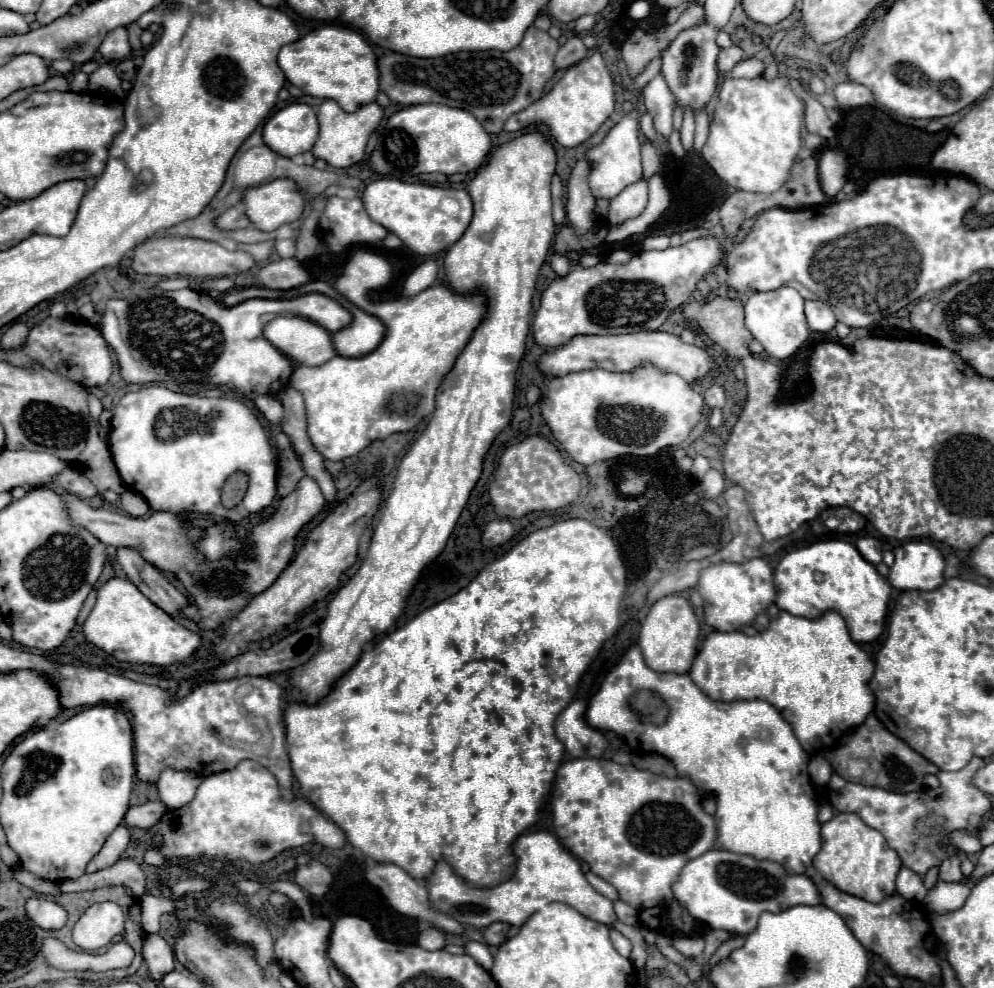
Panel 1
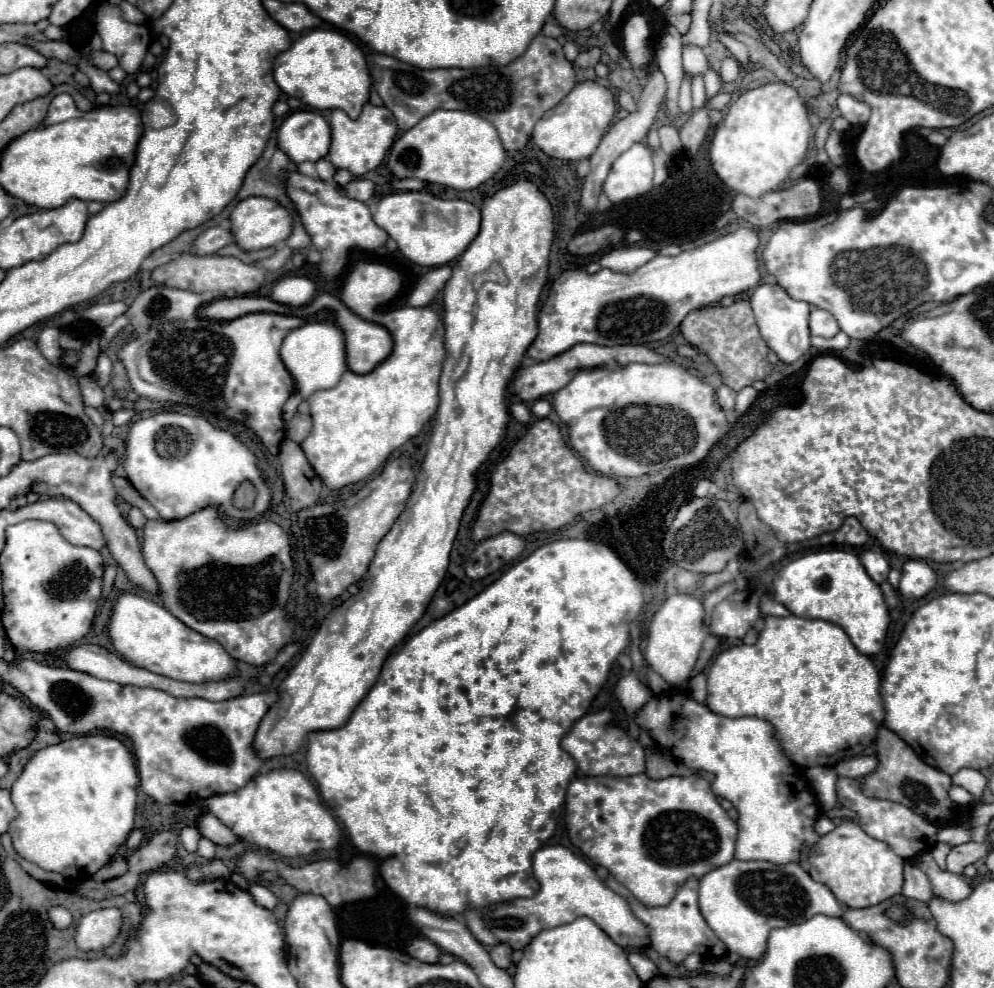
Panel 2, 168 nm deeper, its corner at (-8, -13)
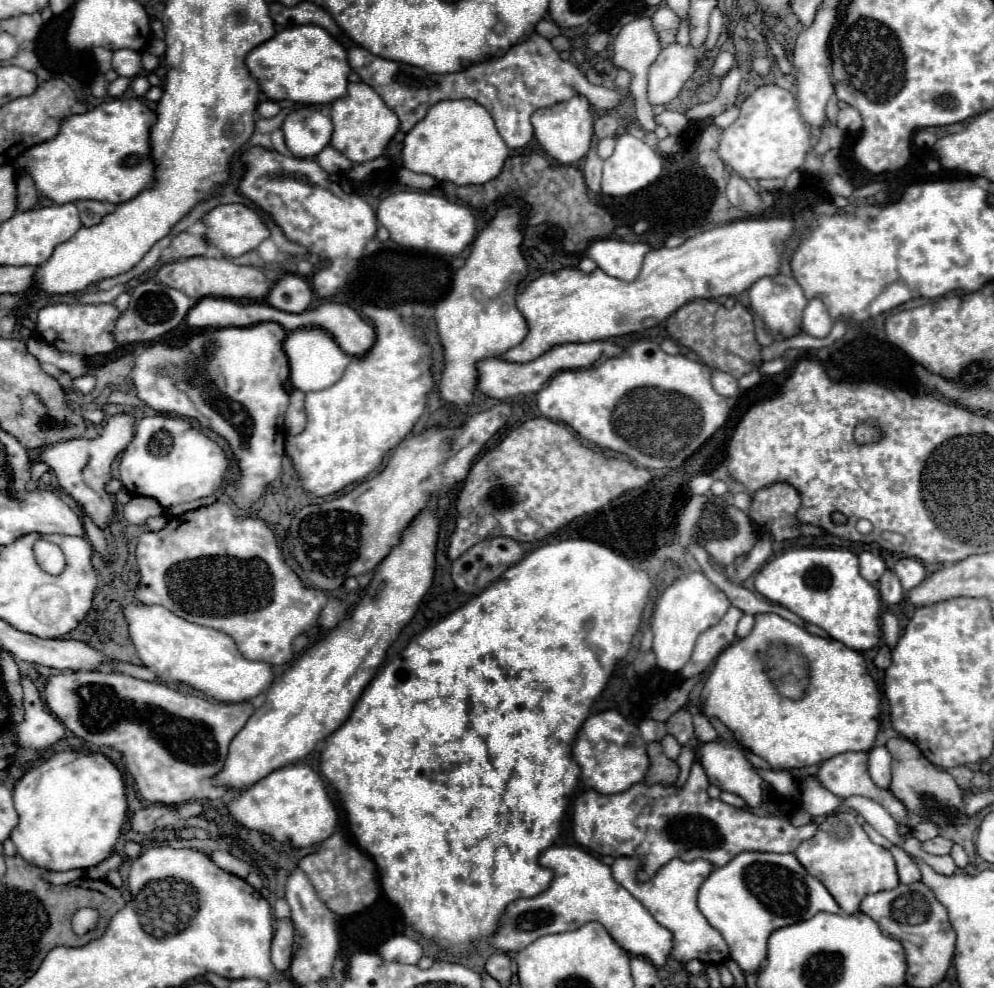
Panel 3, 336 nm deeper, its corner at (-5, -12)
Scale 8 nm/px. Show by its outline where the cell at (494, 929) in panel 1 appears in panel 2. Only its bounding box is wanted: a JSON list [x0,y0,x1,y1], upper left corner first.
[490,943,512,969]

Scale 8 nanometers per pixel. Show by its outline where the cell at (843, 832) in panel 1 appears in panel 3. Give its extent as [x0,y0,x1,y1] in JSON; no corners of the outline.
[795,812,899,914]

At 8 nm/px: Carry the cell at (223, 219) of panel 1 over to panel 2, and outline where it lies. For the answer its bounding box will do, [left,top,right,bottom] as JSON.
[192,227,234,255]

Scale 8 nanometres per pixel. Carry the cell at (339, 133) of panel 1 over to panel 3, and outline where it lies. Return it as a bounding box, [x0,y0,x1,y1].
[331,82,399,164]

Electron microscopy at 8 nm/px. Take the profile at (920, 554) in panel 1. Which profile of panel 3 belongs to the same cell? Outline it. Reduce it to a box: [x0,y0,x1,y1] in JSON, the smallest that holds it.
[895,558,925,590]

